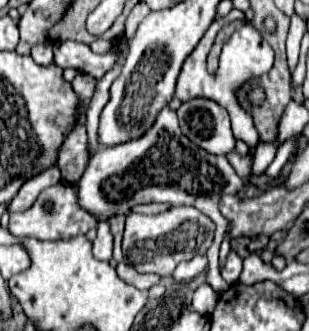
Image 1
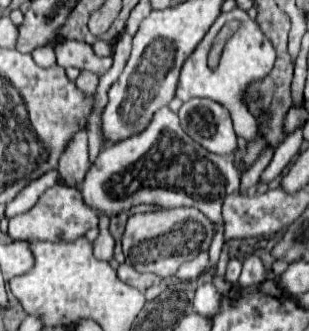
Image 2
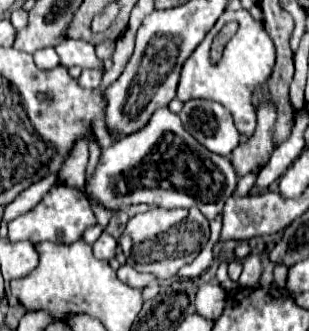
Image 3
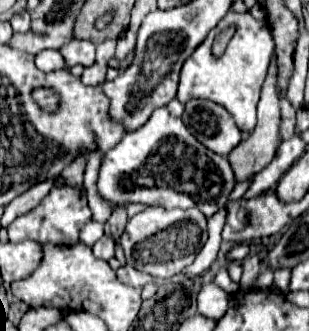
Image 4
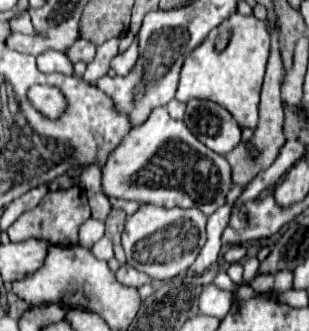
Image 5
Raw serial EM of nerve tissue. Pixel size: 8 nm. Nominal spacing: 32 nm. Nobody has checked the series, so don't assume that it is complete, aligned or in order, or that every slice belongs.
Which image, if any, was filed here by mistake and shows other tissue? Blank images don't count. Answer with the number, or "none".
none

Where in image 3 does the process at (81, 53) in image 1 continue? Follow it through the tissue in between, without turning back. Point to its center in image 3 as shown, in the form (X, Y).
(80, 53)

